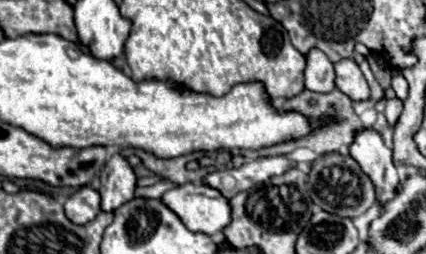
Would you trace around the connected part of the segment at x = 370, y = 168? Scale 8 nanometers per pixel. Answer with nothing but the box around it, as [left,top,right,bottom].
[350,129,400,203]

